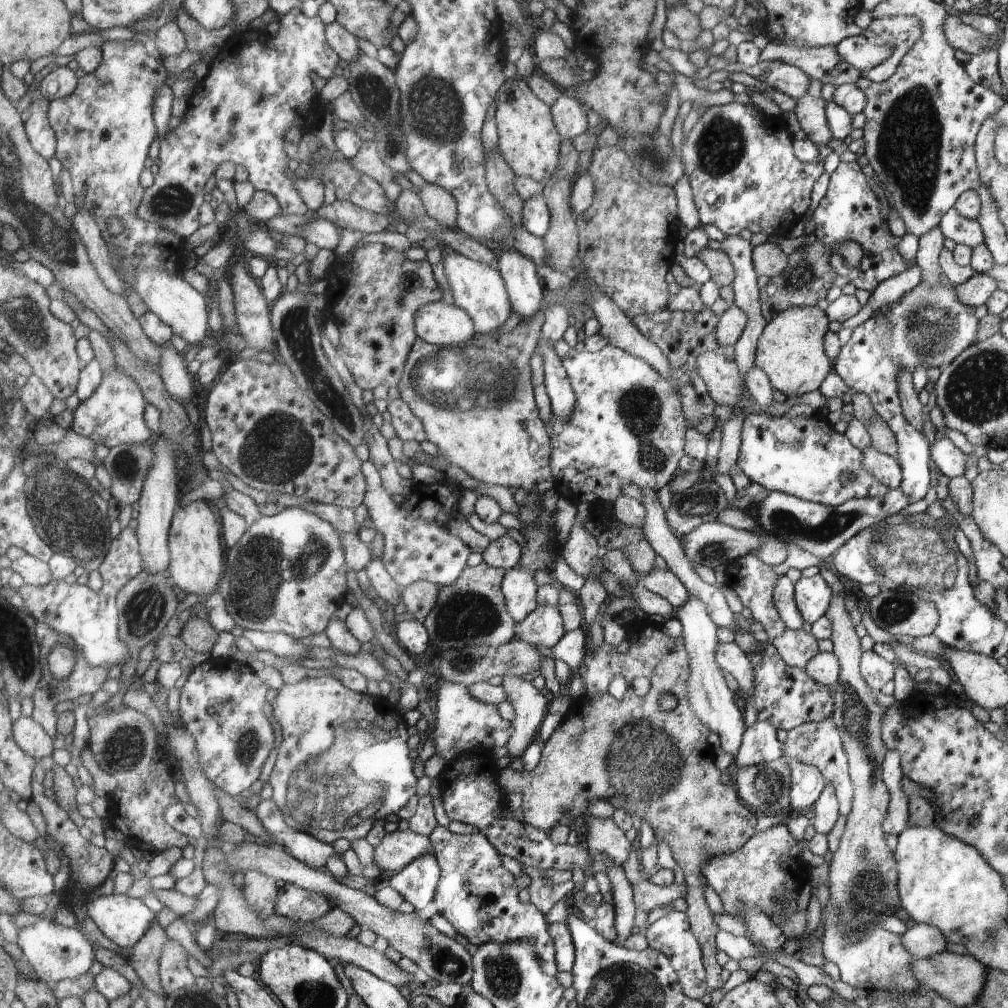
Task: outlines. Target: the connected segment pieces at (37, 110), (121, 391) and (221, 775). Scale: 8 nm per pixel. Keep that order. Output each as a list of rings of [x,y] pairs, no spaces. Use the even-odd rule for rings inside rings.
[[[44,97],[34,100],[25,121],[25,130],[34,150],[46,158],[54,157],[57,138],[48,120],[49,100]]]
[[[116,364],[107,375],[103,375],[101,383],[95,388],[94,394],[81,402],[74,411],[71,430],[76,434],[88,437],[95,444],[103,444],[111,449],[116,445],[146,444],[146,440],[152,436],[148,426],[144,424],[142,412],[144,412],[144,395],[141,387],[120,370]]]
[[[212,656],[199,659],[186,683],[180,688],[180,718],[186,731],[195,738],[201,768],[218,791],[224,791],[232,797],[246,790],[252,782],[259,780],[262,764],[266,762],[276,740],[264,712],[267,709],[264,708],[266,694],[268,686],[252,672],[249,664],[238,664],[234,658]]]

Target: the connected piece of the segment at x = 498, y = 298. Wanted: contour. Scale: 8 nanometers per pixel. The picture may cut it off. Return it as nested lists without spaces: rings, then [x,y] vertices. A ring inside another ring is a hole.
[[[456,252],[448,254],[443,264],[453,304],[463,308],[473,317],[476,335],[488,335],[500,329],[513,311],[510,294],[501,271]]]

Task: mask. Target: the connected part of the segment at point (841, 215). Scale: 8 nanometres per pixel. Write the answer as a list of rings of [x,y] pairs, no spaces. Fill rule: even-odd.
[[[856,161],[840,163],[830,174],[826,195],[811,218],[816,223],[814,236],[831,250],[830,262],[837,274],[848,277],[852,284],[880,284],[883,280],[896,276],[916,264],[915,260],[906,262],[902,258],[898,250],[901,238],[894,236],[888,230],[888,224],[880,212],[880,200],[872,192],[868,178],[862,174],[860,165]],[[850,240],[860,244],[864,252],[862,263],[857,268],[848,266],[838,252],[838,246]]]

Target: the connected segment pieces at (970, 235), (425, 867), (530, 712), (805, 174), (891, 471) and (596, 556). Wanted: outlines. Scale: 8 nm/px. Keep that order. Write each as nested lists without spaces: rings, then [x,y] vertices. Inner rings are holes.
[[[954,207],[945,212],[939,227],[945,238],[954,240],[957,245],[974,248],[985,242],[981,224],[977,220],[961,217]]]
[[[425,854],[410,861],[410,864],[407,864],[399,873],[386,876],[385,885],[399,892],[406,902],[410,902],[416,910],[420,911],[433,901],[440,880],[440,863],[433,854]]]
[[[508,675],[501,684],[514,708],[513,736],[505,744],[508,758],[521,758],[538,734],[538,728],[548,714],[550,706],[546,695],[522,677]]]
[[[735,101],[708,107],[698,122],[683,138],[681,161],[691,186],[701,226],[716,226],[726,236],[737,235],[742,229],[758,234],[765,232],[772,240],[786,241],[790,229],[808,210],[814,182],[824,172],[822,158],[802,162],[793,150],[796,142],[780,118],[766,116],[751,104]]]
[[[874,447],[867,448],[863,452],[865,472],[874,476],[889,489],[898,489],[902,480],[899,461],[886,453],[878,452]]]
[[[588,502],[577,504],[577,515],[569,539],[560,549],[560,556],[565,563],[577,574],[586,578],[600,578],[604,572],[603,558],[605,553],[600,551],[597,539],[585,529],[583,524],[591,507]]]

